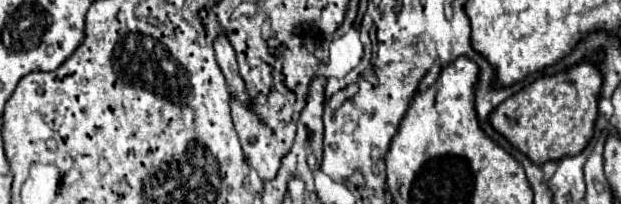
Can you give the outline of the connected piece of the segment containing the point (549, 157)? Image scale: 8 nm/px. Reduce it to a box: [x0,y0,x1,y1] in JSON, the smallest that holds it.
[489,63,601,165]

